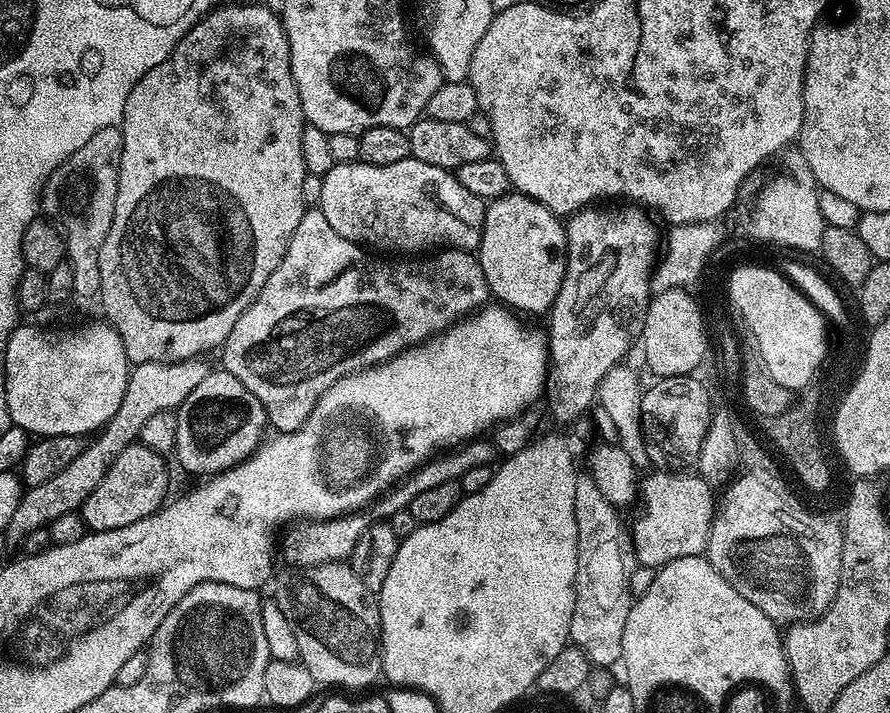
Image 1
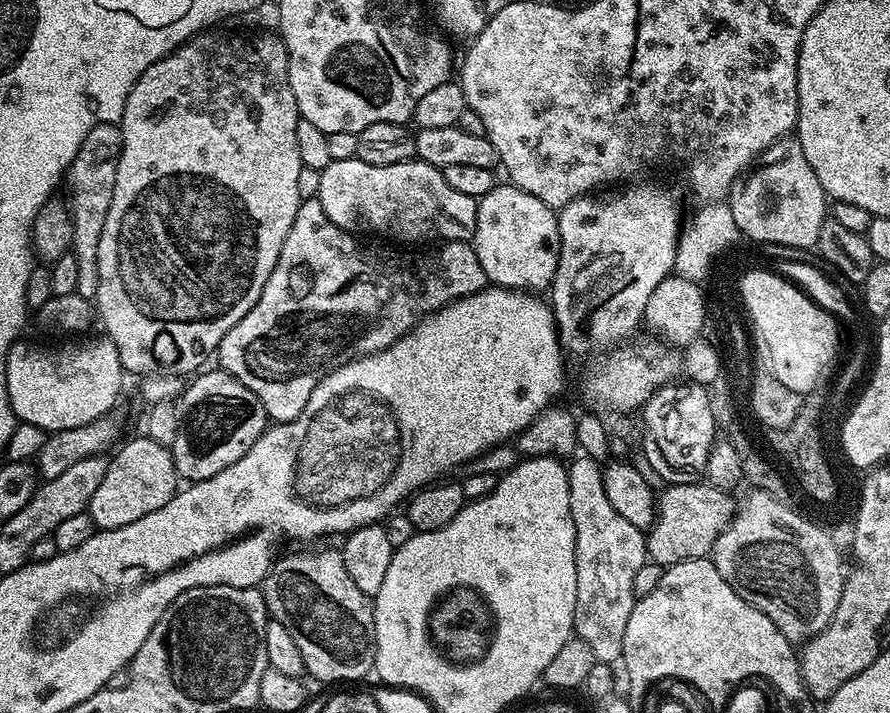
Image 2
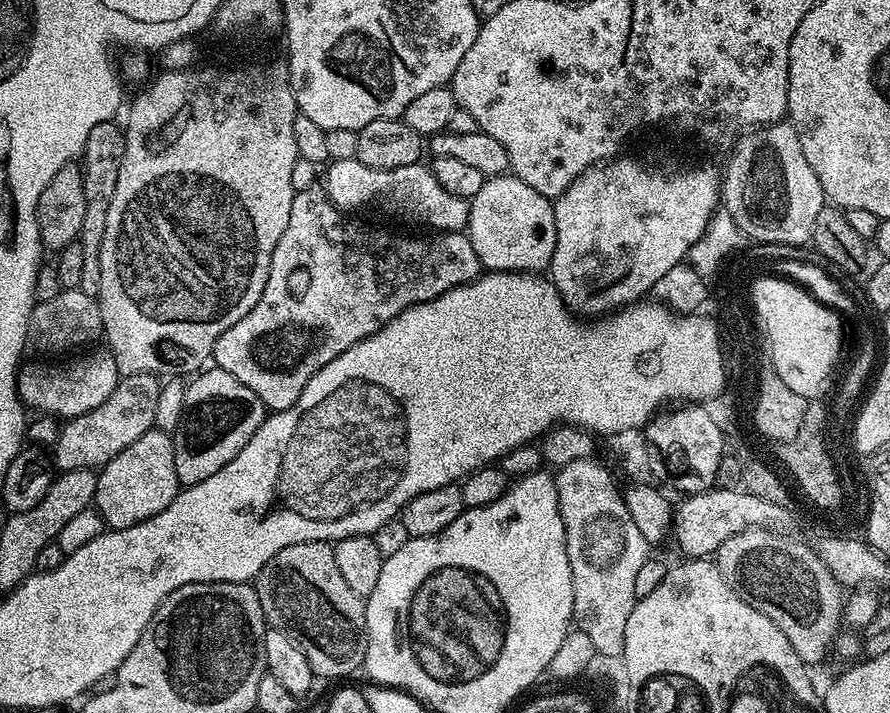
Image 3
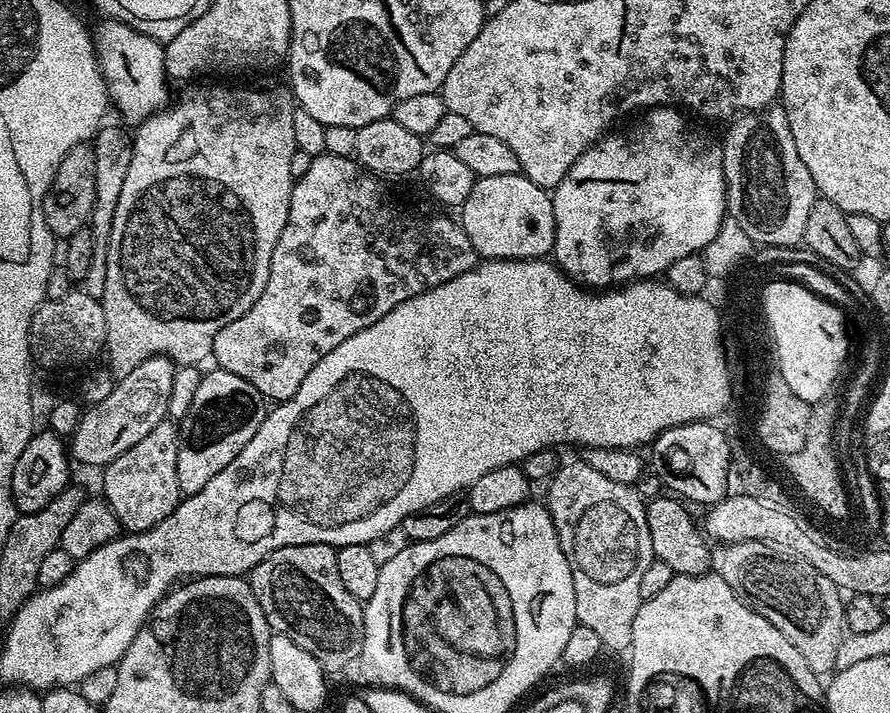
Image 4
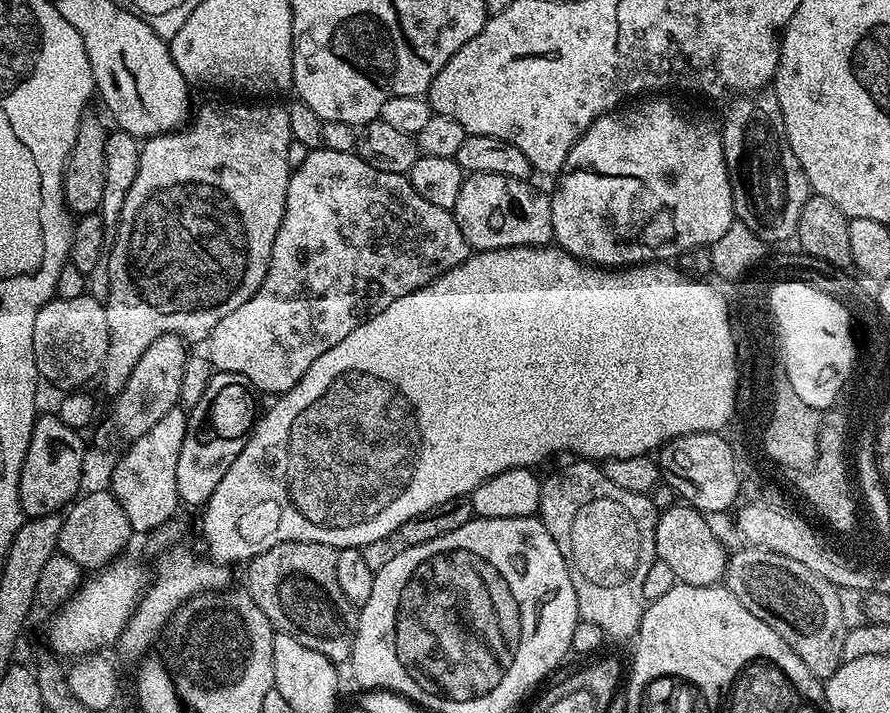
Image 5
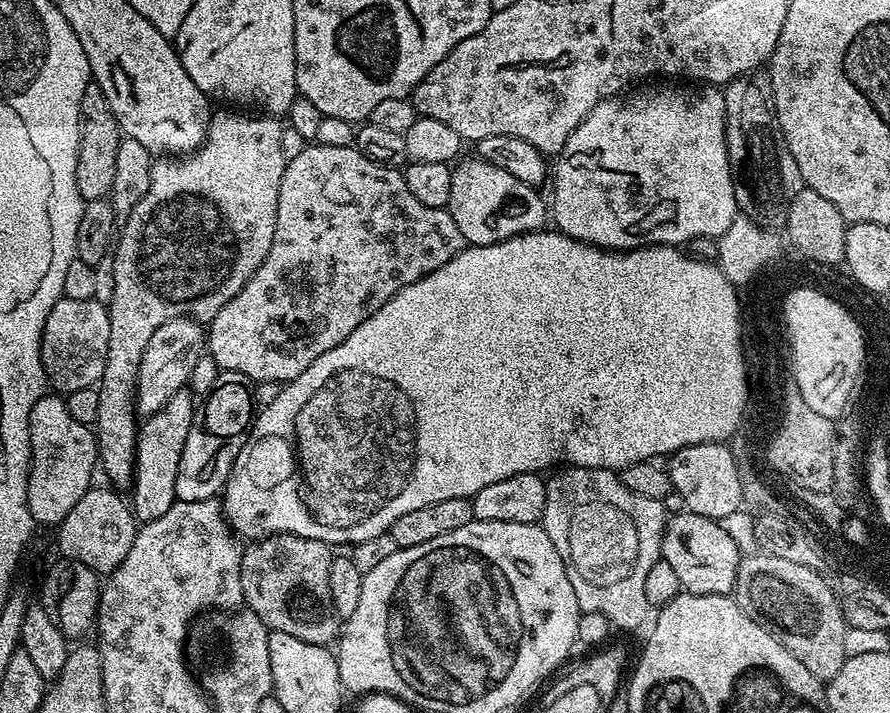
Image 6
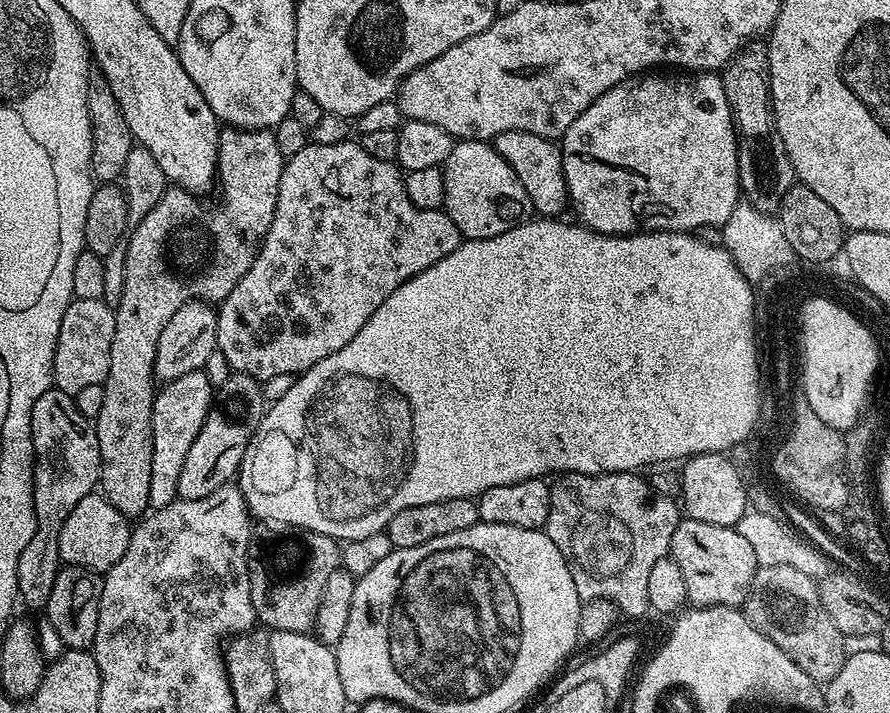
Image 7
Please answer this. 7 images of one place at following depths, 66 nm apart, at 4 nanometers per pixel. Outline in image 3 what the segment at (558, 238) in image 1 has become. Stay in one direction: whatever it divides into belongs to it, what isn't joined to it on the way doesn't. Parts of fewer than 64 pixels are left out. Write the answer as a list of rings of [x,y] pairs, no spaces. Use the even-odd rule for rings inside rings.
[[[514,175],[487,177],[482,190],[478,190],[478,194],[472,196],[468,205],[468,227],[466,229],[466,235],[470,238],[470,246],[474,246],[474,254],[478,254],[481,269],[489,272],[543,273],[552,263],[556,245],[552,206],[553,201],[549,197],[538,194],[534,186],[526,186],[526,182],[522,182]]]

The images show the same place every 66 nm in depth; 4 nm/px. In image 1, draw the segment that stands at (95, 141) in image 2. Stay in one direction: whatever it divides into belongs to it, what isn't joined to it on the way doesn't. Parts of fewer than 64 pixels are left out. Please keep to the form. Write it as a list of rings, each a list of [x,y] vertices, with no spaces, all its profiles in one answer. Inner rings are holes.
[[[119,127],[98,130],[82,150],[74,150],[66,163],[58,165],[49,174],[40,190],[43,215],[62,229],[64,254],[74,276],[72,290],[77,297],[95,297],[100,291],[98,258],[102,242],[106,242],[106,234],[110,234],[110,222],[114,222],[123,145],[124,134]]]

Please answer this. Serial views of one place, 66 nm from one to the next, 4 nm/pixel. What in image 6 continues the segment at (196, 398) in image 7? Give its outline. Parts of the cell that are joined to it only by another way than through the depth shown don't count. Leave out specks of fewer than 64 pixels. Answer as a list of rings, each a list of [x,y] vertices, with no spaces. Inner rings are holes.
[[[188,390],[174,394],[157,413],[139,425],[136,474],[132,477],[130,489],[130,507],[137,521],[162,518],[162,514],[166,514],[177,501],[174,482],[178,482],[178,462],[182,462],[182,446],[186,446],[186,437],[190,435],[190,426],[198,411],[197,401],[192,398],[193,393]]]

